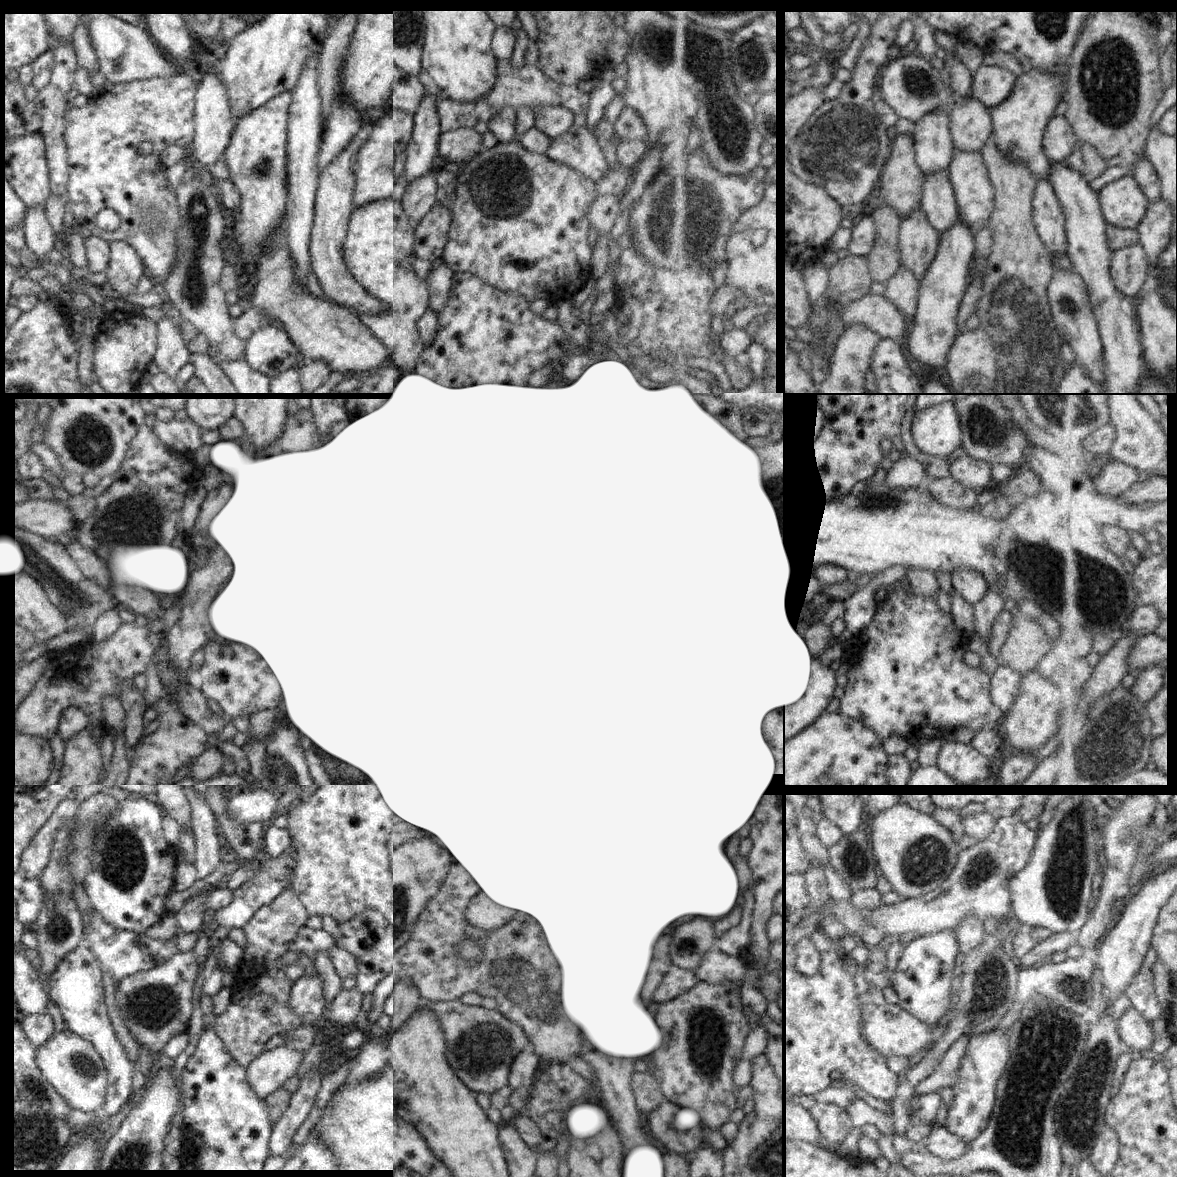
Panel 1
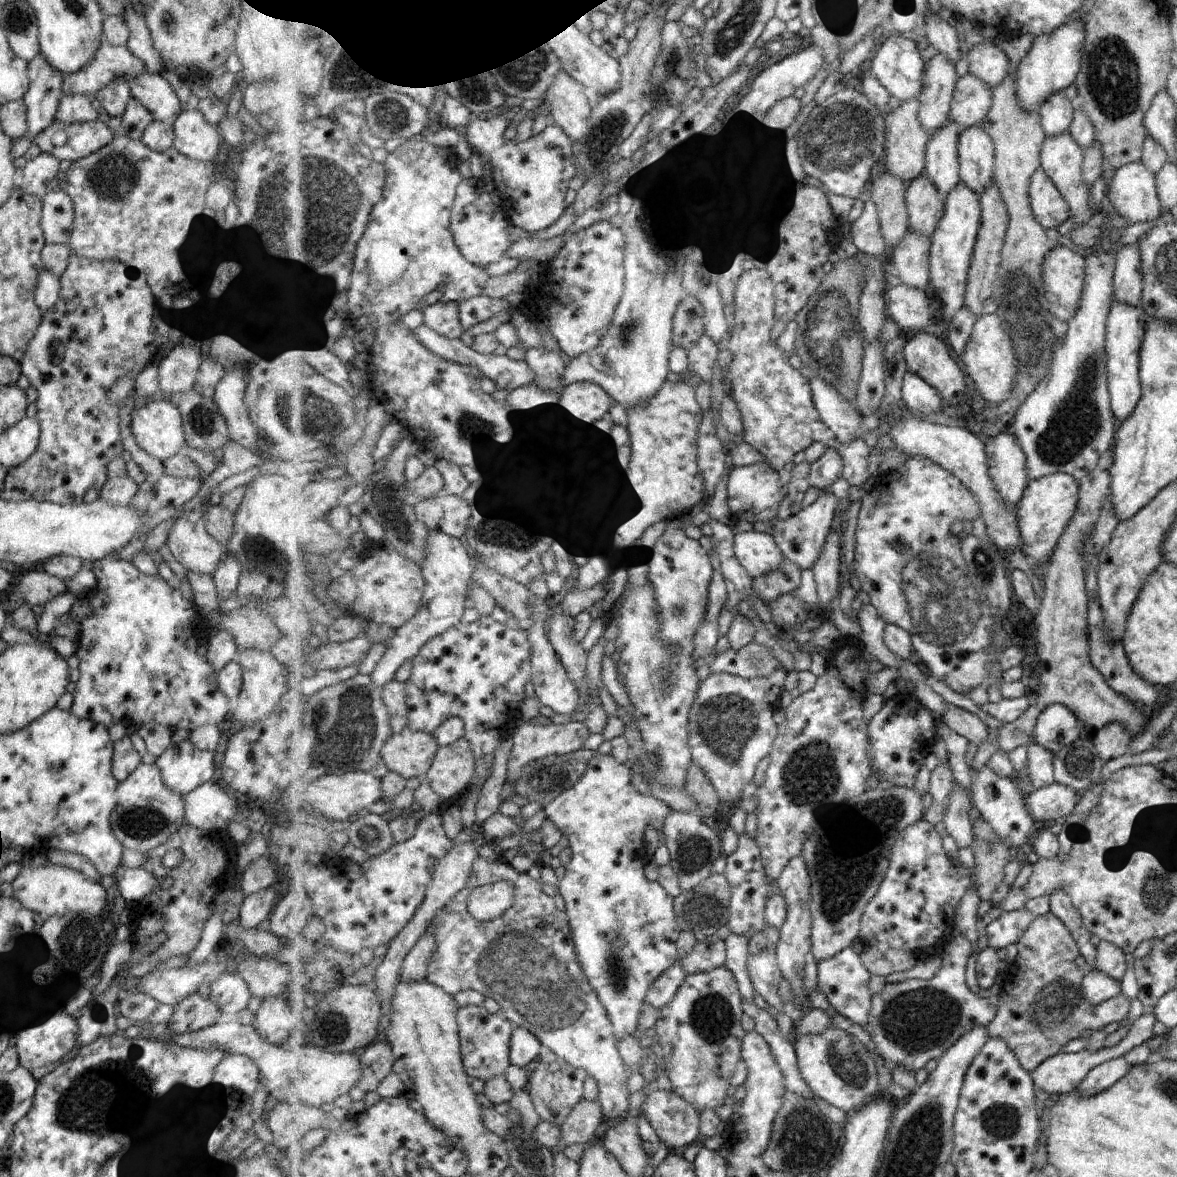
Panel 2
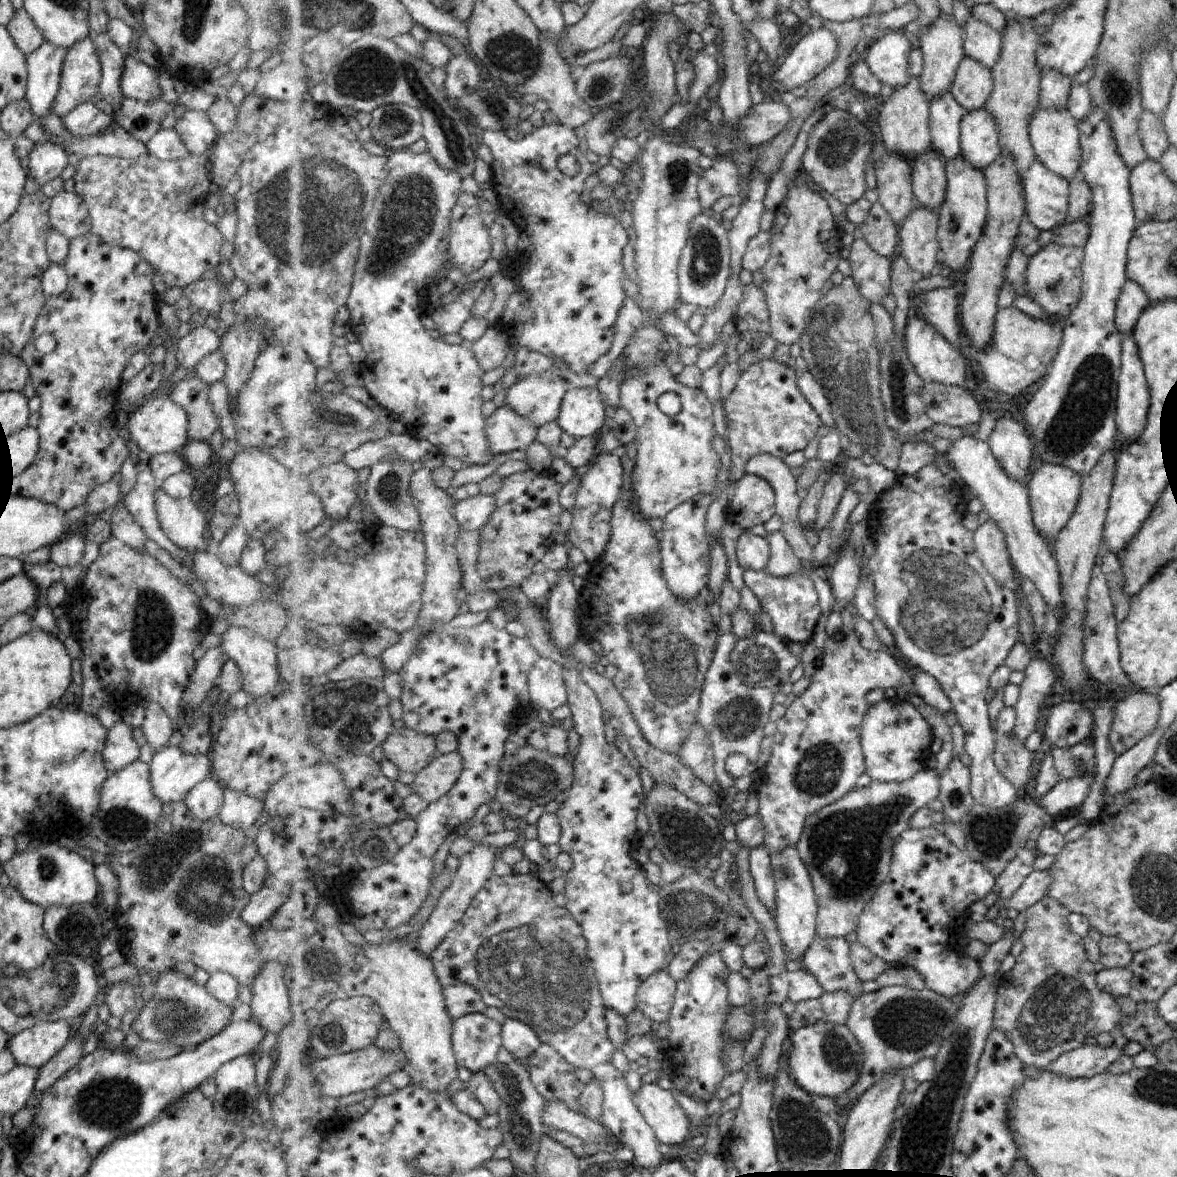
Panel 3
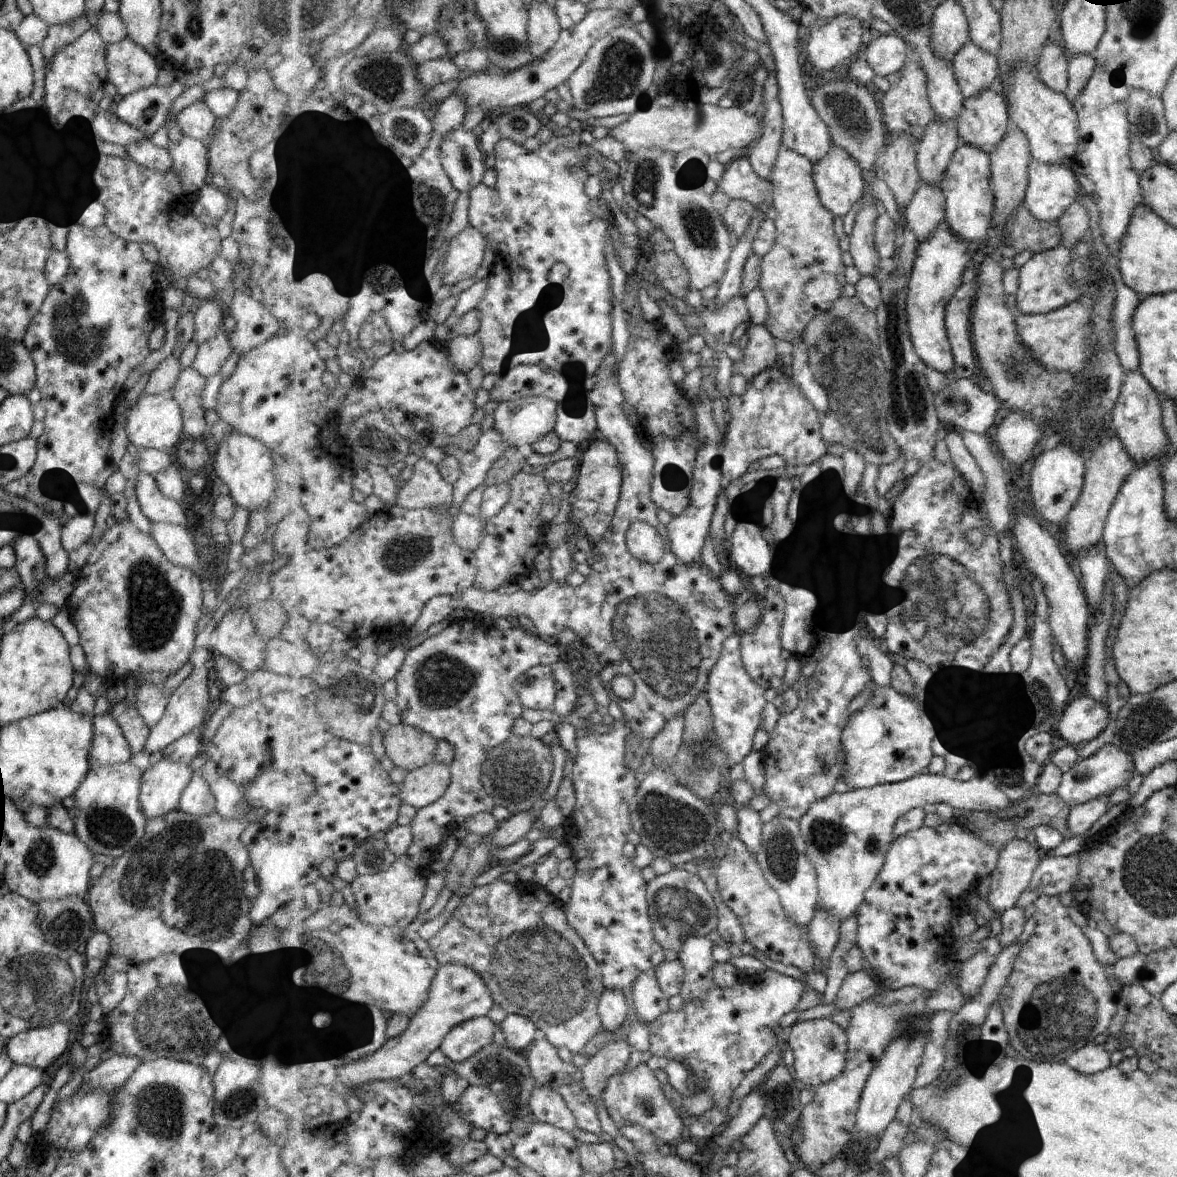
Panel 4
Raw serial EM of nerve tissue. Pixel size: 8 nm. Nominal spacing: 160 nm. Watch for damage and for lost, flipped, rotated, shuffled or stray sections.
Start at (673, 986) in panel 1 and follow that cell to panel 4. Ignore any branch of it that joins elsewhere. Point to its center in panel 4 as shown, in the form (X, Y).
(649, 1000)

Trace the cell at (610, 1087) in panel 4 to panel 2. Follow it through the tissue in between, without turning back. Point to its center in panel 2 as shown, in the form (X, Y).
(678, 1123)

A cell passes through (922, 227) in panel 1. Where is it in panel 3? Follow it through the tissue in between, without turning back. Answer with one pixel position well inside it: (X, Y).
(930, 174)

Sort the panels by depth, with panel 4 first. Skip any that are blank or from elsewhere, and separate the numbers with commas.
4, 3, 2, 1

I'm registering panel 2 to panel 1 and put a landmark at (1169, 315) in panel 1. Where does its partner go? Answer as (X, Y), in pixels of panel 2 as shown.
(1171, 304)

